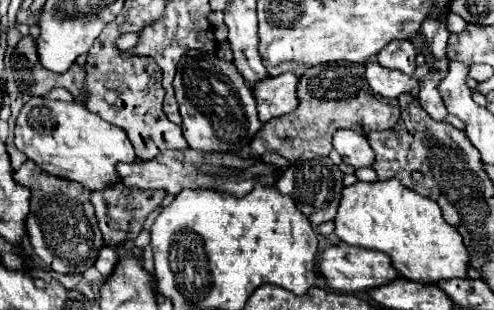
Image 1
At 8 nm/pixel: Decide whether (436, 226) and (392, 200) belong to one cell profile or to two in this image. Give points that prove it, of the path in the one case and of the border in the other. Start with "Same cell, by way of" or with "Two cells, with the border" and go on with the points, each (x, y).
Same cell, by way of (432, 225)

